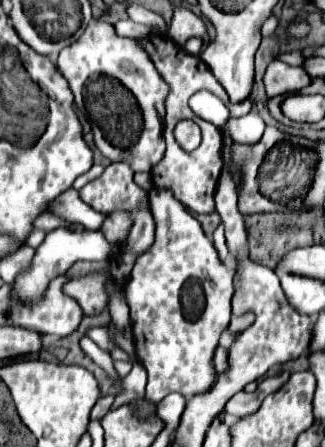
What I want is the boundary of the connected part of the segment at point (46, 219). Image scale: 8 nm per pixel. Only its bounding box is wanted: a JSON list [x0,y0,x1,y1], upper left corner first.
[34,212,70,232]

